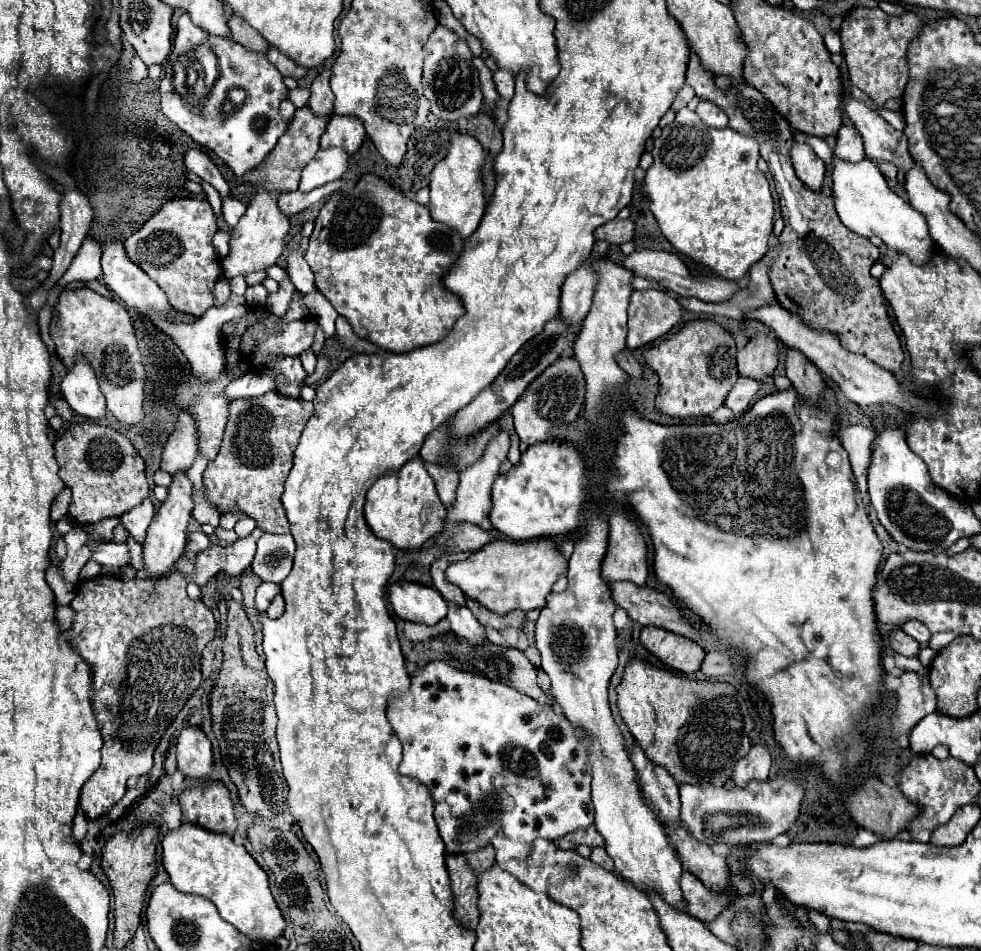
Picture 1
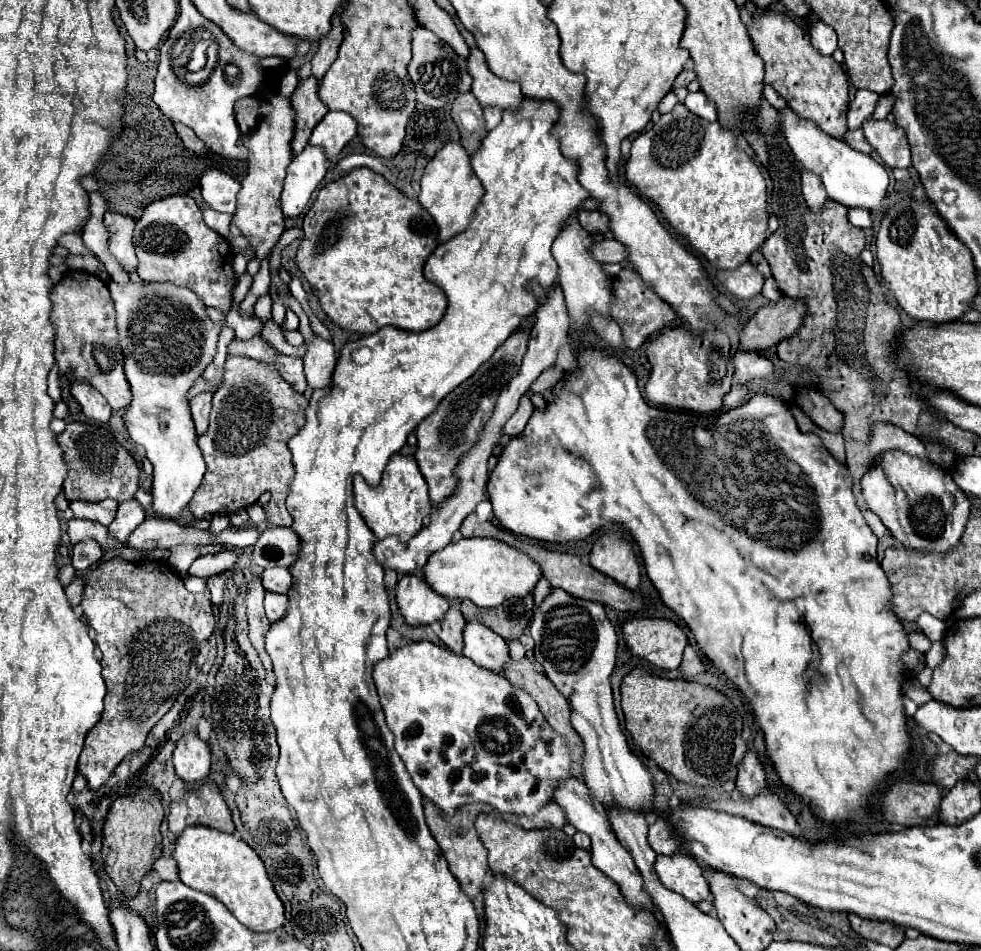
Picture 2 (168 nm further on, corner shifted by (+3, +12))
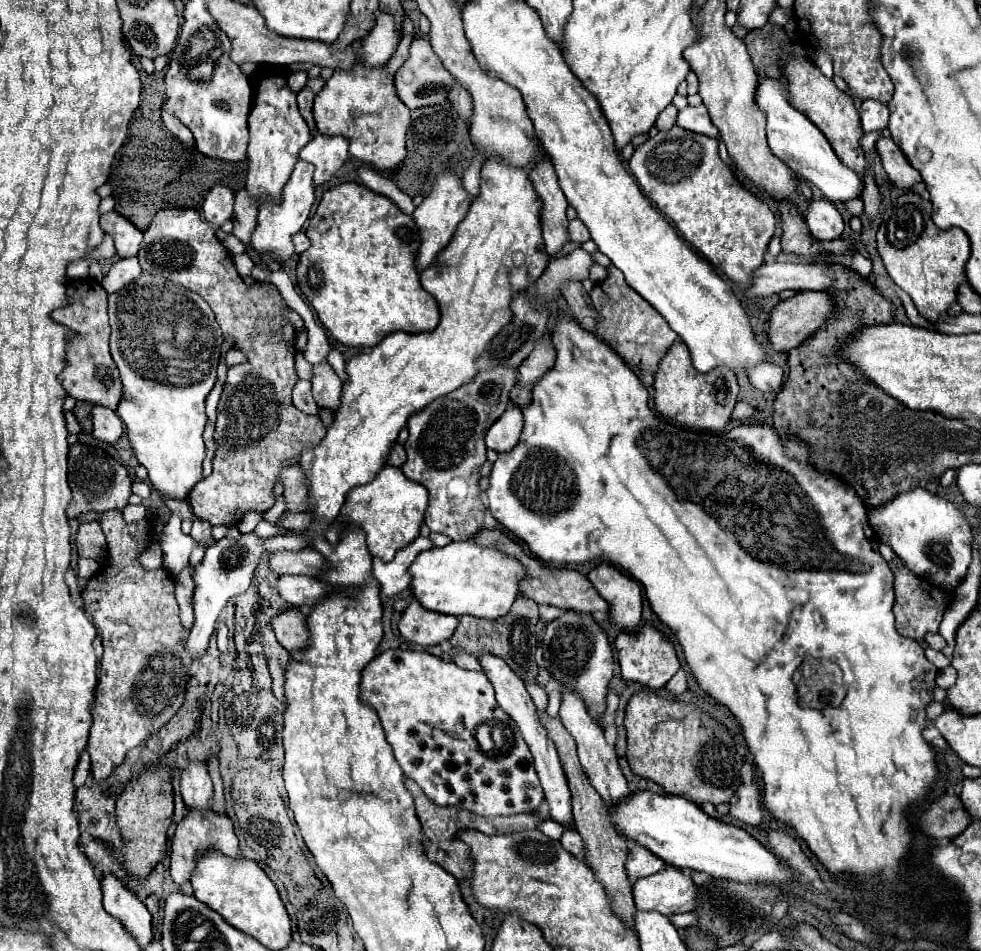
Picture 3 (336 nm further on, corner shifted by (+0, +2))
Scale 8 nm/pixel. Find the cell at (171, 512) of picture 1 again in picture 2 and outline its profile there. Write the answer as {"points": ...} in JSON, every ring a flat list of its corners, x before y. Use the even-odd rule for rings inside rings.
{"points":[[109,282,109,292,117,312,119,344,125,356,125,376,131,386,131,402,125,408,125,428,129,438,145,448,145,456,153,464,153,512,161,518,177,518,191,502,197,486,205,474,205,460,197,446,197,432,189,410,187,392,195,380,205,372,217,352,217,336,223,322,215,322,207,316,207,308,201,298,189,290,171,282]]}

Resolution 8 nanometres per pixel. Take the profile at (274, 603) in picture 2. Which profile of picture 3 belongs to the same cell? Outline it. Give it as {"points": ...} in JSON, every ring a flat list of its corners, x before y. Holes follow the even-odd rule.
{"points":[[286,608,280,610,276,616,270,620,274,634,278,642,288,650,300,650,302,646,308,646,308,628,304,624,304,616,298,608]]}

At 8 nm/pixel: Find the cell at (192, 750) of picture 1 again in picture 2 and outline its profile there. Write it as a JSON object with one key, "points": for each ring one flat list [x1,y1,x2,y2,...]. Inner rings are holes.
{"points":[[193,732,185,734,173,752,173,764,177,776,187,782,201,782,207,778,211,768,211,750,209,746]]}

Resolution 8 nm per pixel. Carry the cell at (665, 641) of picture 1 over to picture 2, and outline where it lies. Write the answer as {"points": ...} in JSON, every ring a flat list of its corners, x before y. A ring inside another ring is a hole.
{"points":[[635,616,627,620,623,624,623,638,633,656,661,670,679,668,683,648,687,646,685,632,677,624,661,618]]}

